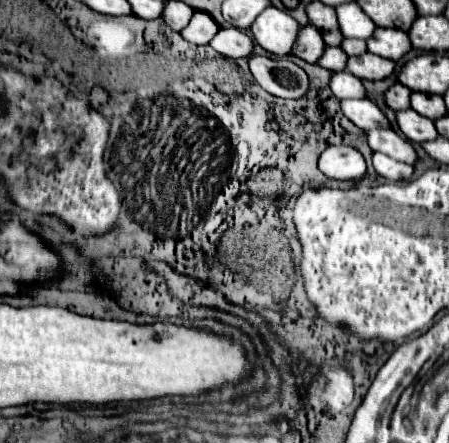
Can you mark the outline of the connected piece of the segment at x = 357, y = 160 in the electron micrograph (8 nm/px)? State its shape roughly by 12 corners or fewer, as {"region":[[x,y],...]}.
{"region":[[333,145],[319,157],[319,169],[337,181],[367,173],[363,155]]}

